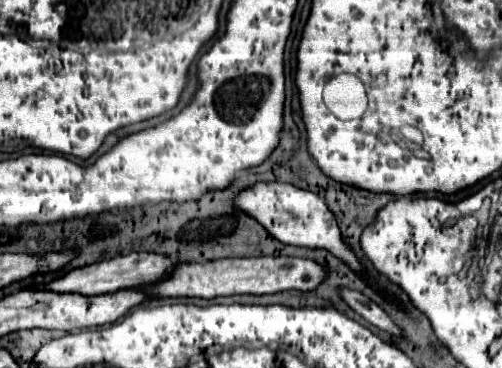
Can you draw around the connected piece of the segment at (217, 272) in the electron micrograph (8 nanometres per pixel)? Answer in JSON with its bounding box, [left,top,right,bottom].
[146,257,328,297]

